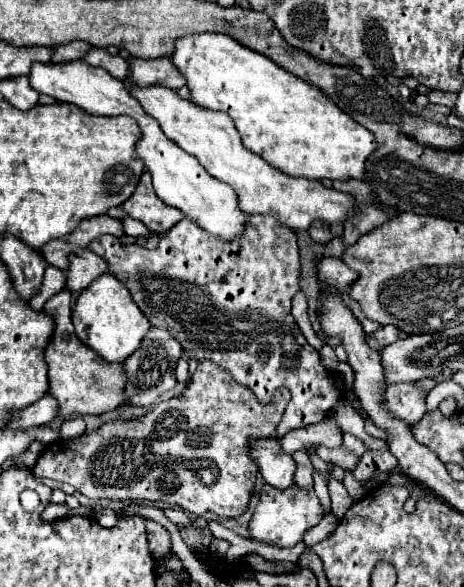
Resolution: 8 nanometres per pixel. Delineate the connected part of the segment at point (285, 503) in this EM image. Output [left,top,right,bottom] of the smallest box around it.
[249,484,325,548]

